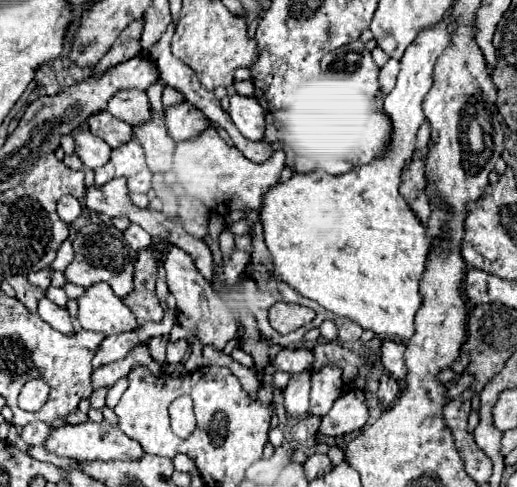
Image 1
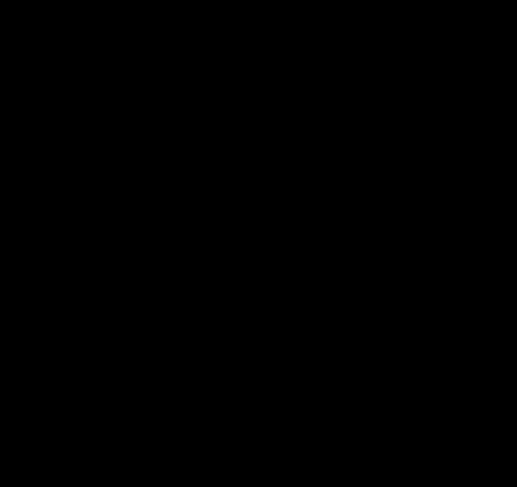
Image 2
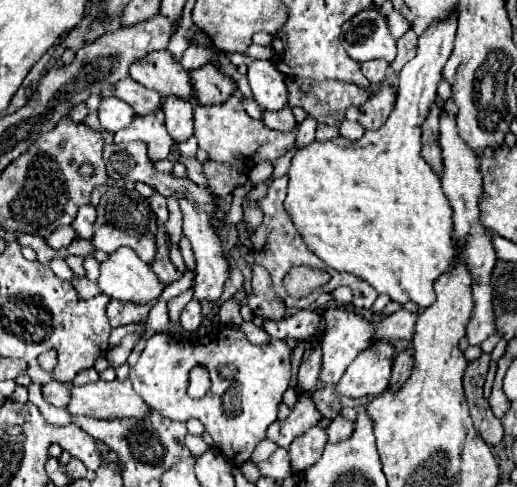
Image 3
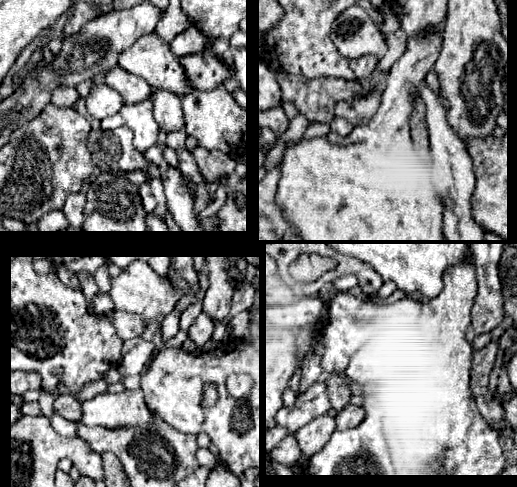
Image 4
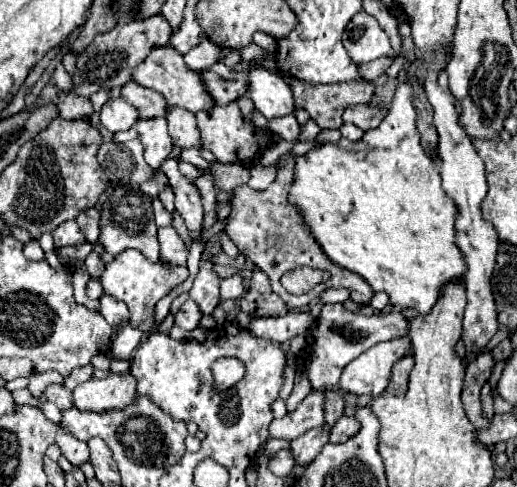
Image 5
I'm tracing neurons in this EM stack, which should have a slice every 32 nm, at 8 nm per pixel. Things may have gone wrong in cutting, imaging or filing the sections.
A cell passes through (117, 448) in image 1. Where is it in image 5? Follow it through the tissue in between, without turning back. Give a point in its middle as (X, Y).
(118, 393)

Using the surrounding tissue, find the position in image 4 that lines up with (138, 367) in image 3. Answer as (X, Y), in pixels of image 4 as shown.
(149, 380)

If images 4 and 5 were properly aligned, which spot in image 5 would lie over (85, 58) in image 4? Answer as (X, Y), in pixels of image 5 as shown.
(98, 71)

